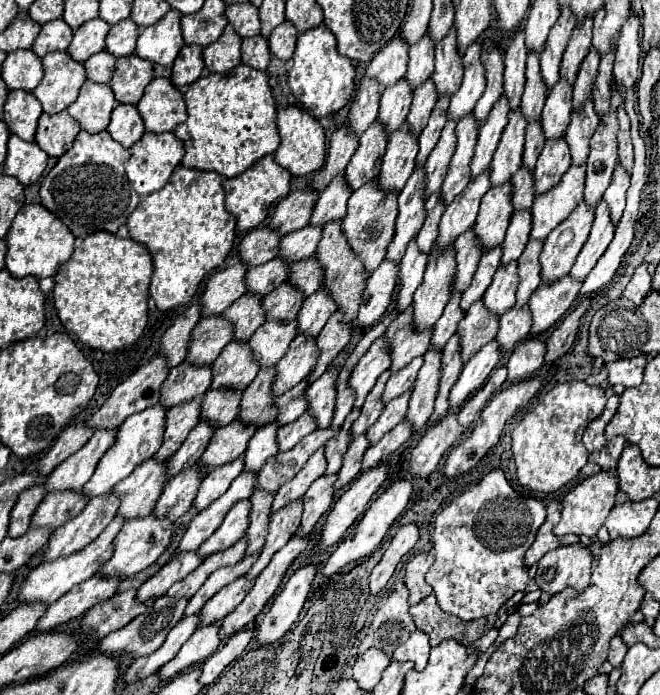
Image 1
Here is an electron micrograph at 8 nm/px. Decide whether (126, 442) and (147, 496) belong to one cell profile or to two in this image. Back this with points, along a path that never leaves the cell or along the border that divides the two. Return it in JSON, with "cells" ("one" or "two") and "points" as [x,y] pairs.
{"cells":"two","points":[[110,493],[111,488],[114,488],[115,484],[130,476],[134,469],[139,467],[145,460],[154,457]]}

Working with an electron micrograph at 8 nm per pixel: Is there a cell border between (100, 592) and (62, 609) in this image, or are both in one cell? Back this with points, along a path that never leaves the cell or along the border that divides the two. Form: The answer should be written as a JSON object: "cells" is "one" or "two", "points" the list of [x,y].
{"cells":"one","points":[[87,600]]}

